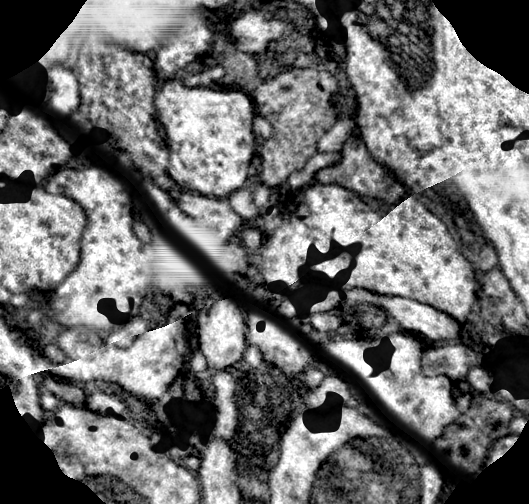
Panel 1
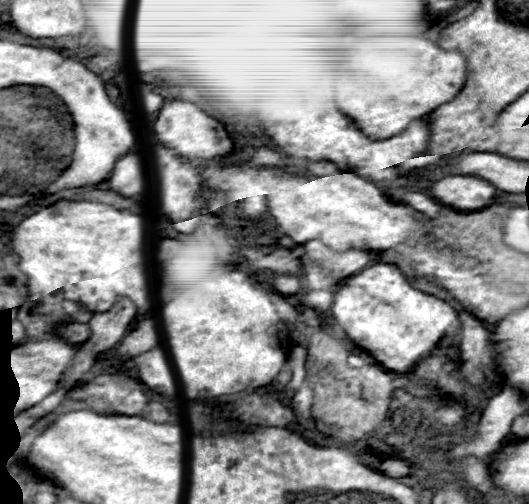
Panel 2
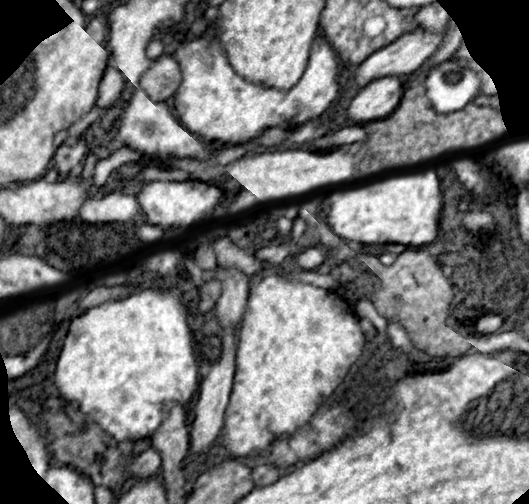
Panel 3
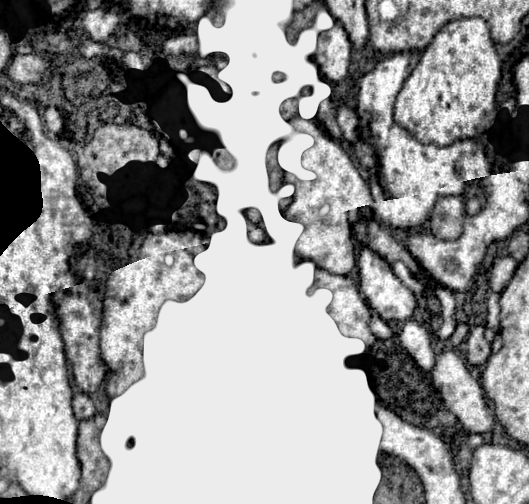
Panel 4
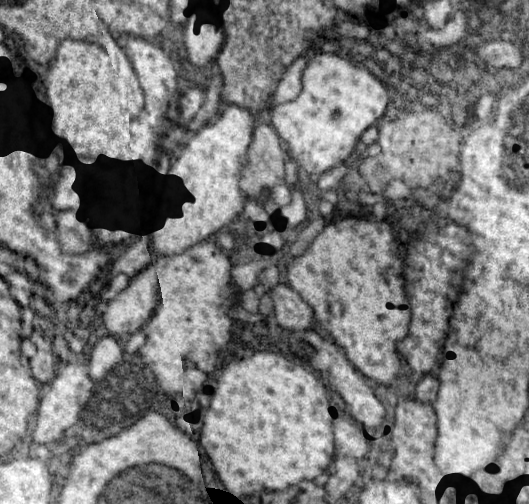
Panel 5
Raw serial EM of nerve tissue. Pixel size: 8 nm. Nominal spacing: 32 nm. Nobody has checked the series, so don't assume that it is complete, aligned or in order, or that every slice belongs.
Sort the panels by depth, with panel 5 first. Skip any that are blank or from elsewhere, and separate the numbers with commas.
5, 4, 3, 2, 1

